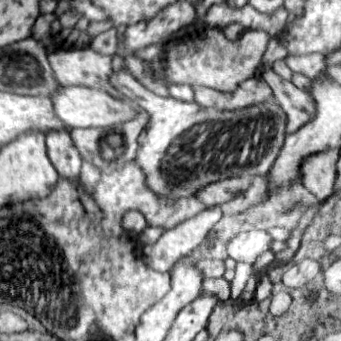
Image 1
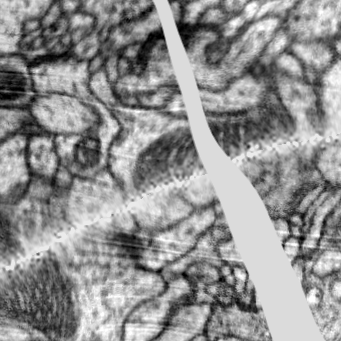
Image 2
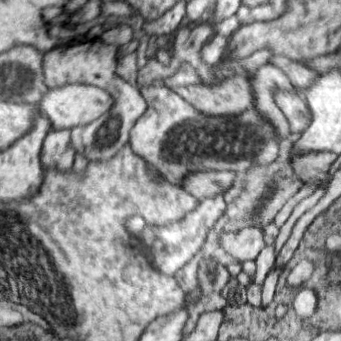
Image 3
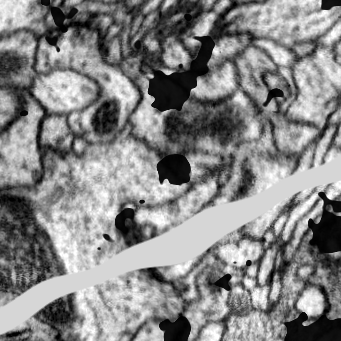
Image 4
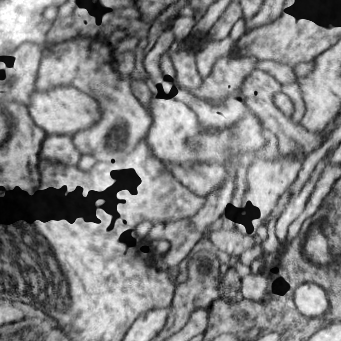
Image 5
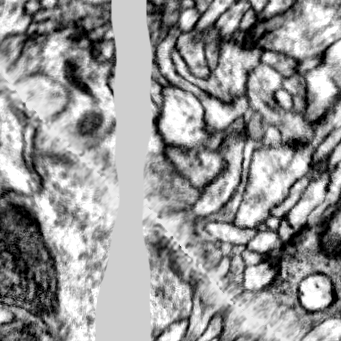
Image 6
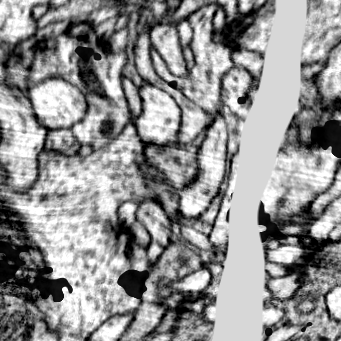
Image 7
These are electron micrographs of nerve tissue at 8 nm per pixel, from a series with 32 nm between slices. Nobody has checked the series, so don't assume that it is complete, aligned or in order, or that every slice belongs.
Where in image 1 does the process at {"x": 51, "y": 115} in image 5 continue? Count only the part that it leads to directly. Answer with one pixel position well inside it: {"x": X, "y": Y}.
{"x": 75, "y": 107}

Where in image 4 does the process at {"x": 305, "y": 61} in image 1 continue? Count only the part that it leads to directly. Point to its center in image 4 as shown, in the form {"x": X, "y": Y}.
{"x": 284, "y": 57}

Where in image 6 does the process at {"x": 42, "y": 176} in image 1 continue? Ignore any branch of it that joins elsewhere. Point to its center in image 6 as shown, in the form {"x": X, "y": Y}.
{"x": 10, "y": 163}

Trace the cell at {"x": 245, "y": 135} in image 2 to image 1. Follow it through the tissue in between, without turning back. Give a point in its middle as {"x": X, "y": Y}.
{"x": 184, "y": 149}

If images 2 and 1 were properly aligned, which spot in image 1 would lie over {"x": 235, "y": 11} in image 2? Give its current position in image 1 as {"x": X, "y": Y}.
{"x": 234, "y": 16}

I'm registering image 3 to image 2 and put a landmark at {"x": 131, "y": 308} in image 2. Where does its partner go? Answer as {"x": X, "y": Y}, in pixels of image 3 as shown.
{"x": 149, "y": 318}

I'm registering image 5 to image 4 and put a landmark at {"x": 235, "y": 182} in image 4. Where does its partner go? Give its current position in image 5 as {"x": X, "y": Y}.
{"x": 244, "y": 194}

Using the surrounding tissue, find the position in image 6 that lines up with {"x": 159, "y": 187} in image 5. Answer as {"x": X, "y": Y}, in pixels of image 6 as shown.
{"x": 158, "y": 177}

